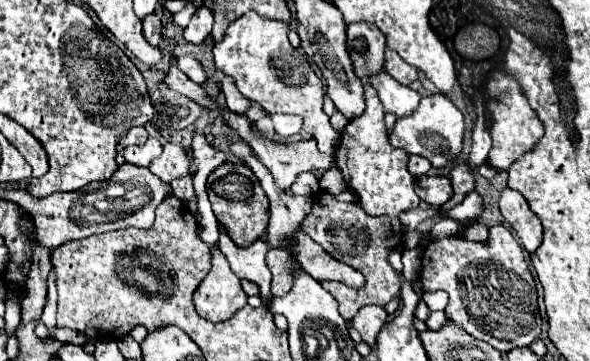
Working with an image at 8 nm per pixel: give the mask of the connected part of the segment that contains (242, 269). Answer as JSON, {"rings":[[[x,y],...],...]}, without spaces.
{"rings":[[[220,228],[218,248],[222,254],[226,254],[228,264],[238,278],[246,278],[246,280],[256,282],[260,286],[260,296],[272,296],[270,294],[270,270],[264,262],[268,246],[262,240],[256,240],[248,248],[238,248],[230,240],[230,236],[224,234]]]}

